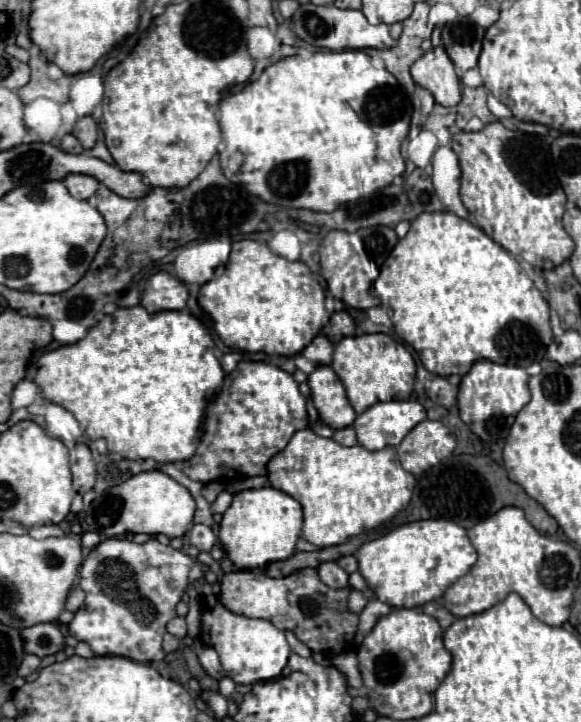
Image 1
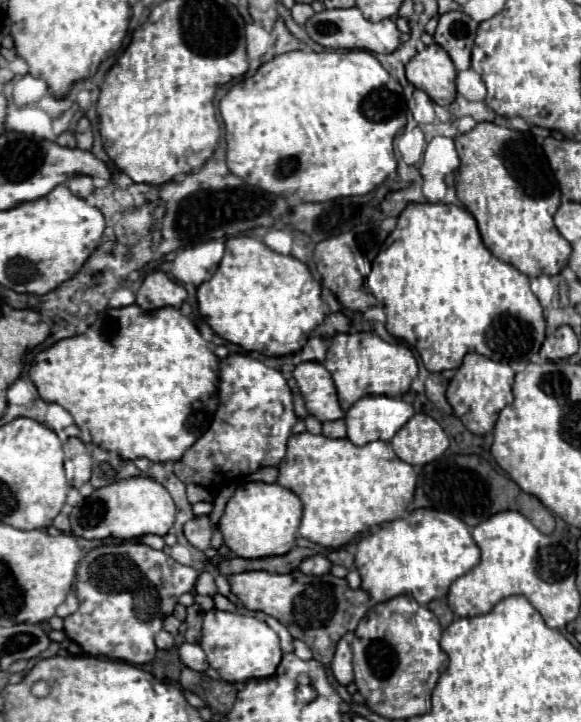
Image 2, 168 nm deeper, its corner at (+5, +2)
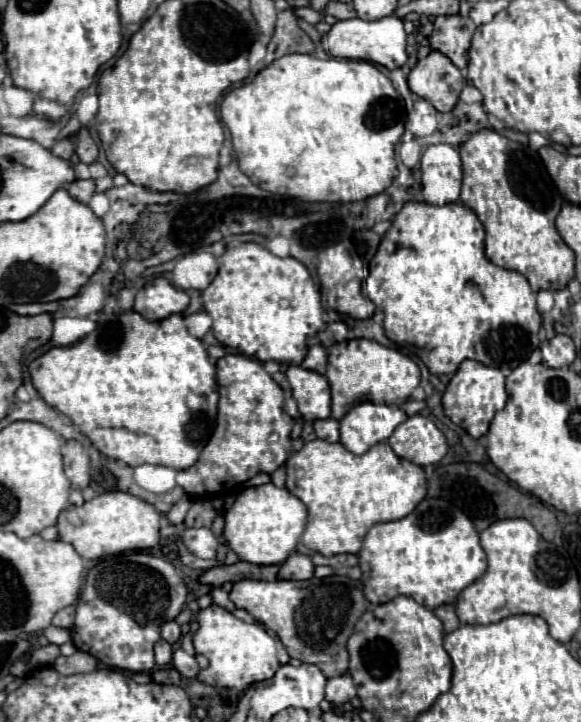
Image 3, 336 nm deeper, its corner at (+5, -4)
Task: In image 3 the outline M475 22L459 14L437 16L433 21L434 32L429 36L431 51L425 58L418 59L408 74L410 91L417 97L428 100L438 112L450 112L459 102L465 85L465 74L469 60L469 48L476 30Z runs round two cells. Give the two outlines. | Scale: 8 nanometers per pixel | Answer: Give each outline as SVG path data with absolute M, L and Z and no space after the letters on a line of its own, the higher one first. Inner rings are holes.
M459 14L437 16L433 21L434 32L429 36L429 47L442 52L456 68L466 72L476 25L469 17Z
M431 50L428 56L417 61L407 78L410 91L428 100L438 112L450 112L459 102L465 85L464 72L436 50Z

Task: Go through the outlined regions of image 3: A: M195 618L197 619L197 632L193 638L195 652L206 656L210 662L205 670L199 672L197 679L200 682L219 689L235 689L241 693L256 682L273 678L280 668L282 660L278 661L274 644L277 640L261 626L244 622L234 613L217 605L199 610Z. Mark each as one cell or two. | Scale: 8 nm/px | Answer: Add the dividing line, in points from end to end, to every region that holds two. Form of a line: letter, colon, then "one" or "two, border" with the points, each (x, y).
A: one

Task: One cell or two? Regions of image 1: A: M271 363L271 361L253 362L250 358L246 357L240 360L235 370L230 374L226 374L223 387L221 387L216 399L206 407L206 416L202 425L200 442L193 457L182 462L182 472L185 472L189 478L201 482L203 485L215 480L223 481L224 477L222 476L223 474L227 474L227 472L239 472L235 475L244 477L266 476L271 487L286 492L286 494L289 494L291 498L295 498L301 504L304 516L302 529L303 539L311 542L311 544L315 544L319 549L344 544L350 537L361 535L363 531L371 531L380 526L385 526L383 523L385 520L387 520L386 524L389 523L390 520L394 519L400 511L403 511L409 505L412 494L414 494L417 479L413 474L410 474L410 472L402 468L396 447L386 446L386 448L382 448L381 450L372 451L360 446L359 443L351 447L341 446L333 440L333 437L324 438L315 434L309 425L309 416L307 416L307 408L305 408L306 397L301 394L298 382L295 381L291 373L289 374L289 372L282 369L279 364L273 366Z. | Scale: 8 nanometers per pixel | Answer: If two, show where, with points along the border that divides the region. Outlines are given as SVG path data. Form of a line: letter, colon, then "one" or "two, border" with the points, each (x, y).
A: two, border (309, 427), (300, 429), (268, 461), (265, 466), (265, 475)

